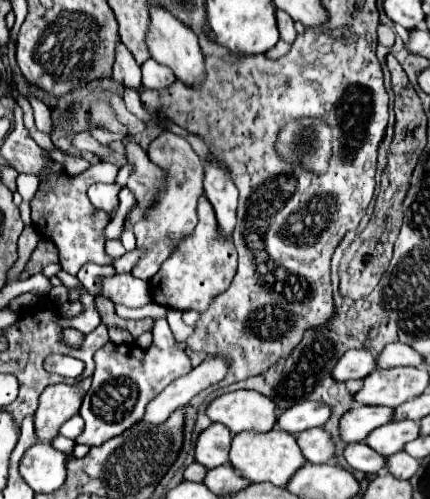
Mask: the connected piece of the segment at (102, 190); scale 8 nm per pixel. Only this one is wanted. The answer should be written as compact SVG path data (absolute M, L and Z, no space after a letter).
M95 183L87 191L91 203L95 203L95 207L99 207L99 209L103 209L107 213L115 211L115 207L119 203L117 193L119 193L117 185L103 185L103 183Z

